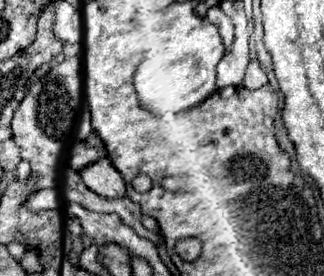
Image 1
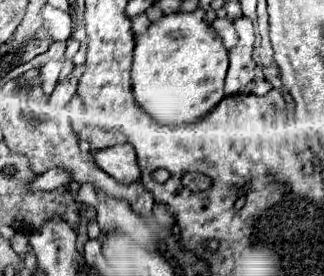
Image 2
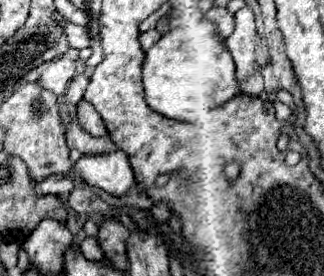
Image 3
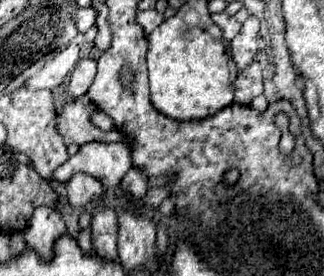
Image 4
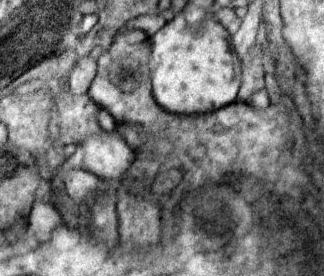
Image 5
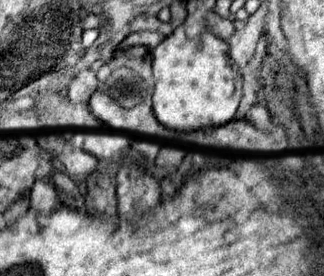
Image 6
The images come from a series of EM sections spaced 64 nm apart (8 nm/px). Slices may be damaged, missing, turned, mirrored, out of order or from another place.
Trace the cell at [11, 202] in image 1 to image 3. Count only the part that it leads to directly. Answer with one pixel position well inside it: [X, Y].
[7, 178]

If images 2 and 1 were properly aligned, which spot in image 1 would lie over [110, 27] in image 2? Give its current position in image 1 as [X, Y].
[112, 36]

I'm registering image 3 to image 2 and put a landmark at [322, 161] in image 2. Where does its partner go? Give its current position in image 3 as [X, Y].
[304, 153]

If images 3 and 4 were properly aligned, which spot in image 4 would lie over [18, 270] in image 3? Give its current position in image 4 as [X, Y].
[15, 265]

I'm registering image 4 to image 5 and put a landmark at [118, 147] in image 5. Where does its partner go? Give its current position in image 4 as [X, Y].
[116, 149]

